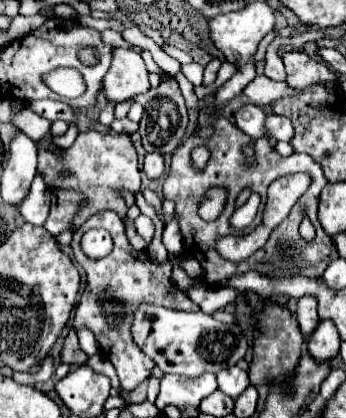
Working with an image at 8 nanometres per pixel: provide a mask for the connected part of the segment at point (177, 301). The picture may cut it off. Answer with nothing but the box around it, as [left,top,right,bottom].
[70,212,198,390]

